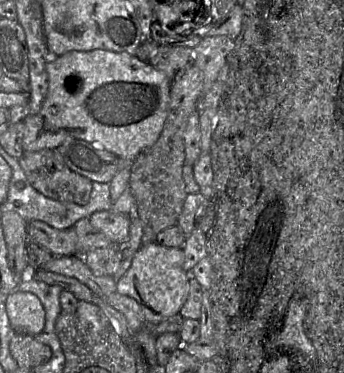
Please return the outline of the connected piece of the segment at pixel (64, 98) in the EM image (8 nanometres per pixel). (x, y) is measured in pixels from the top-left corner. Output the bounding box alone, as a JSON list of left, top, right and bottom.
[23,49,172,203]

